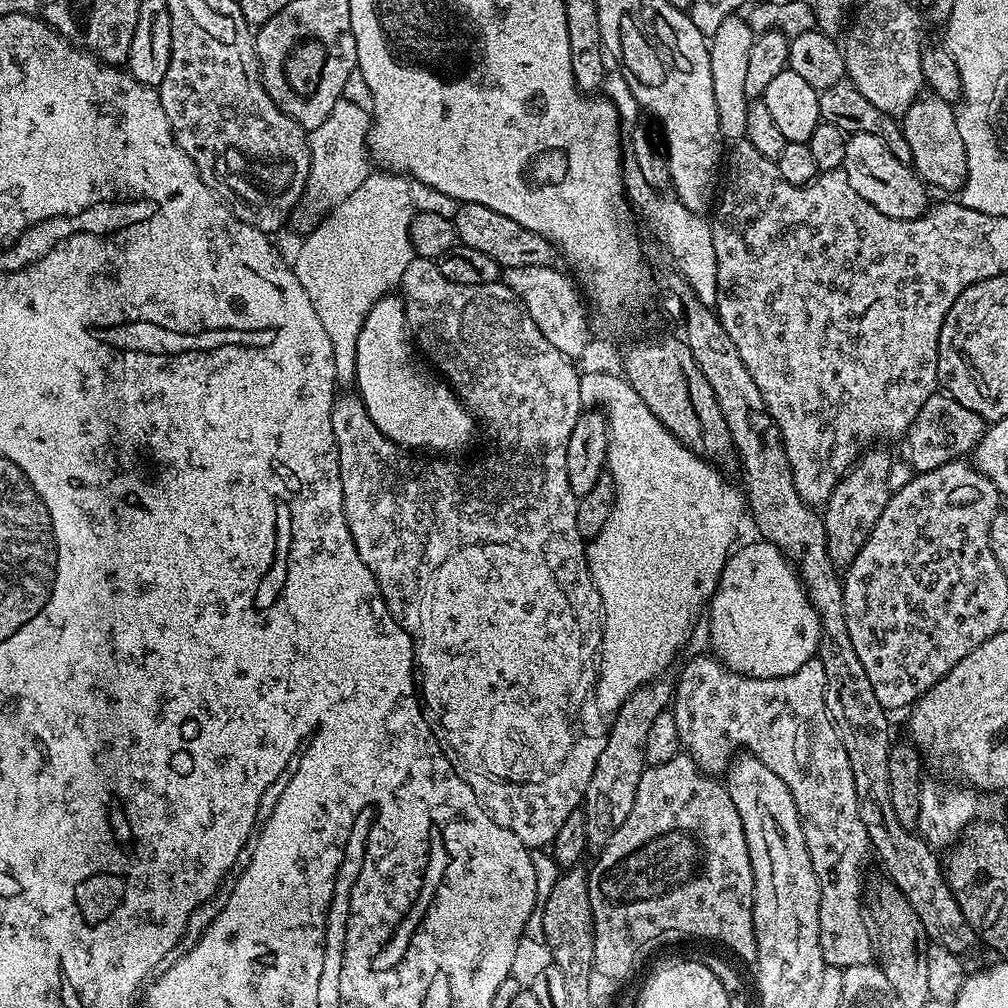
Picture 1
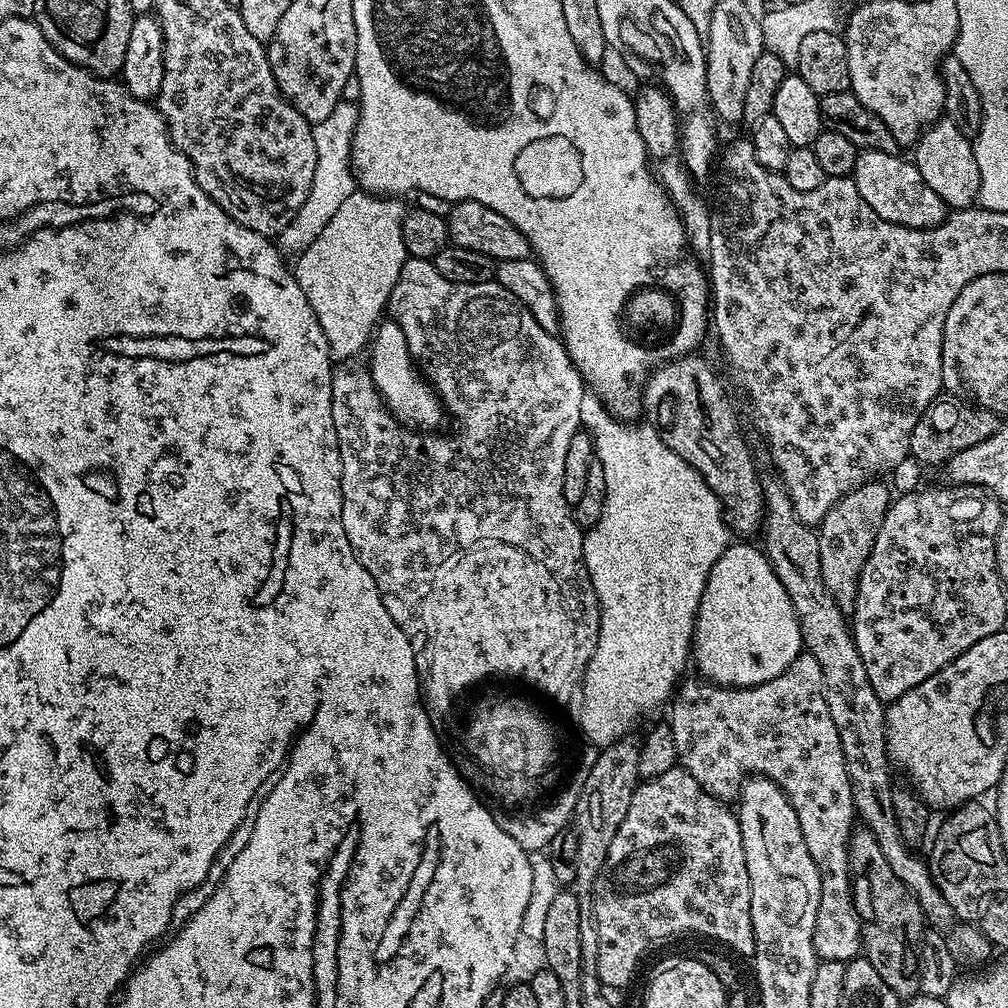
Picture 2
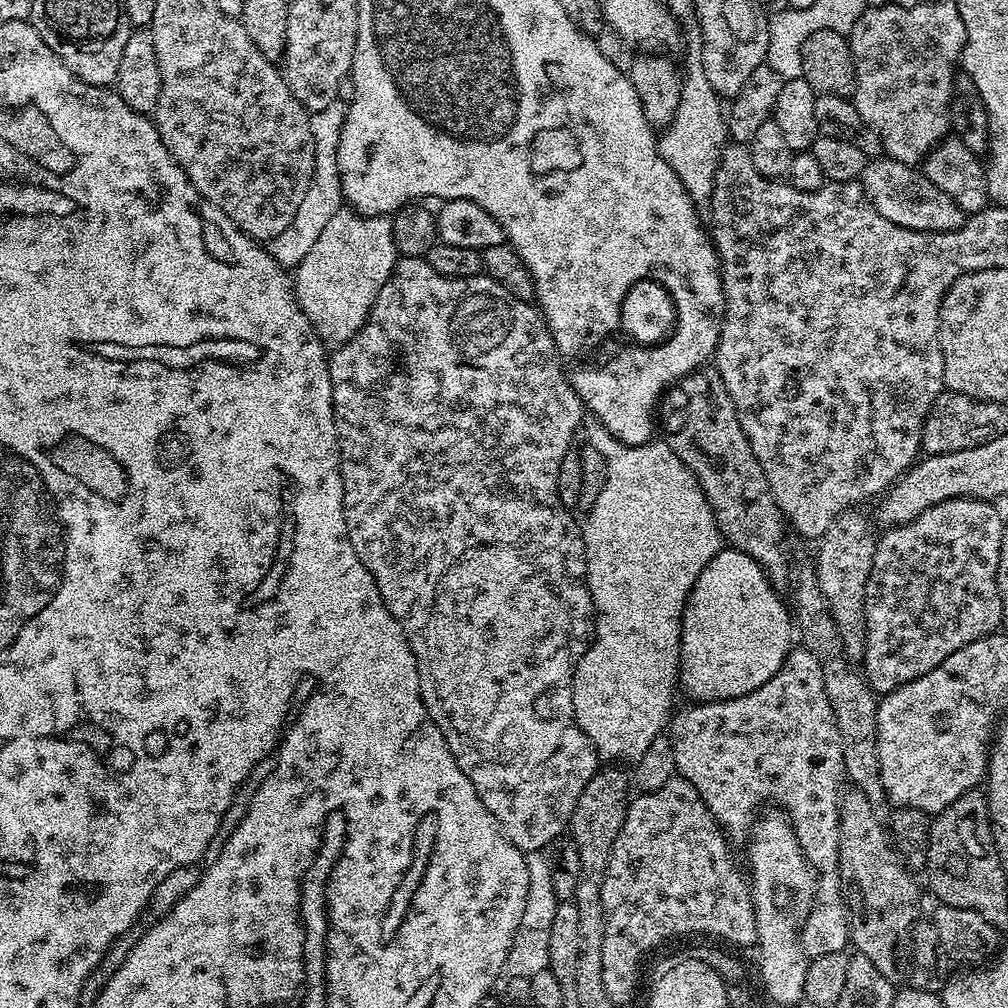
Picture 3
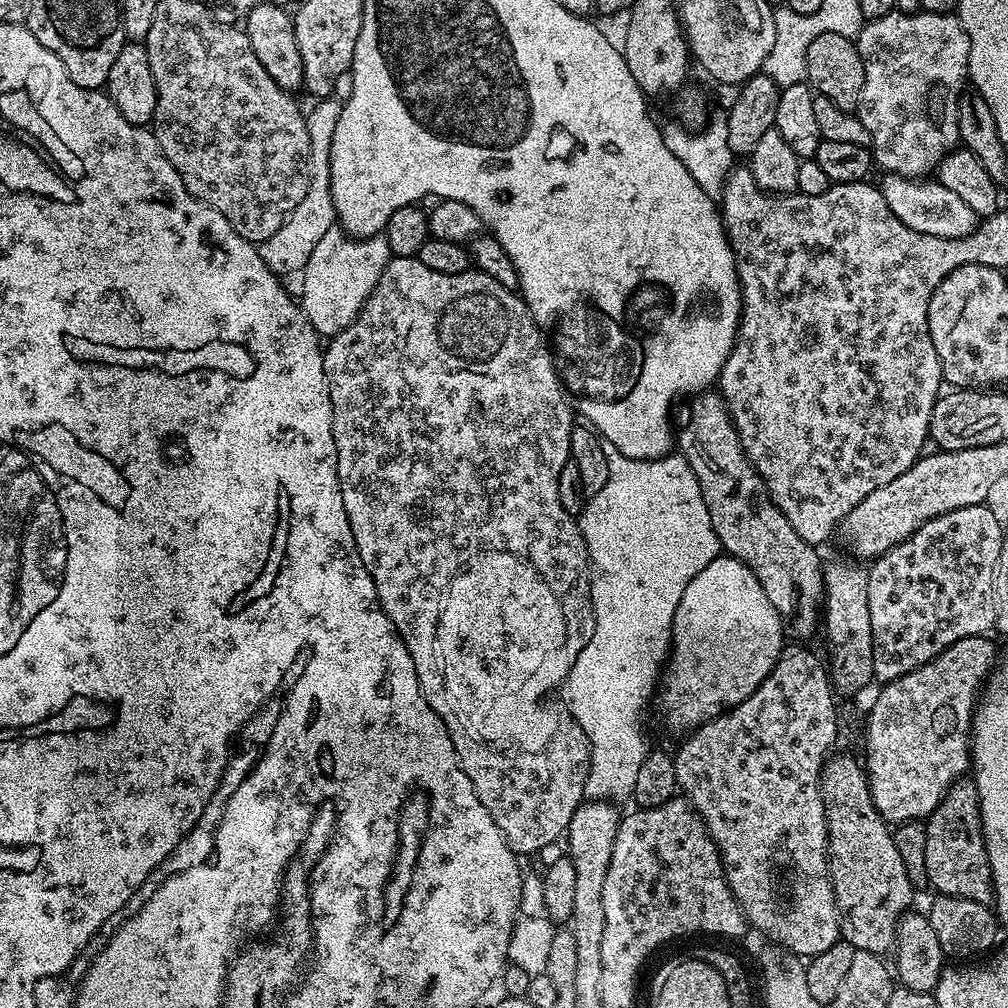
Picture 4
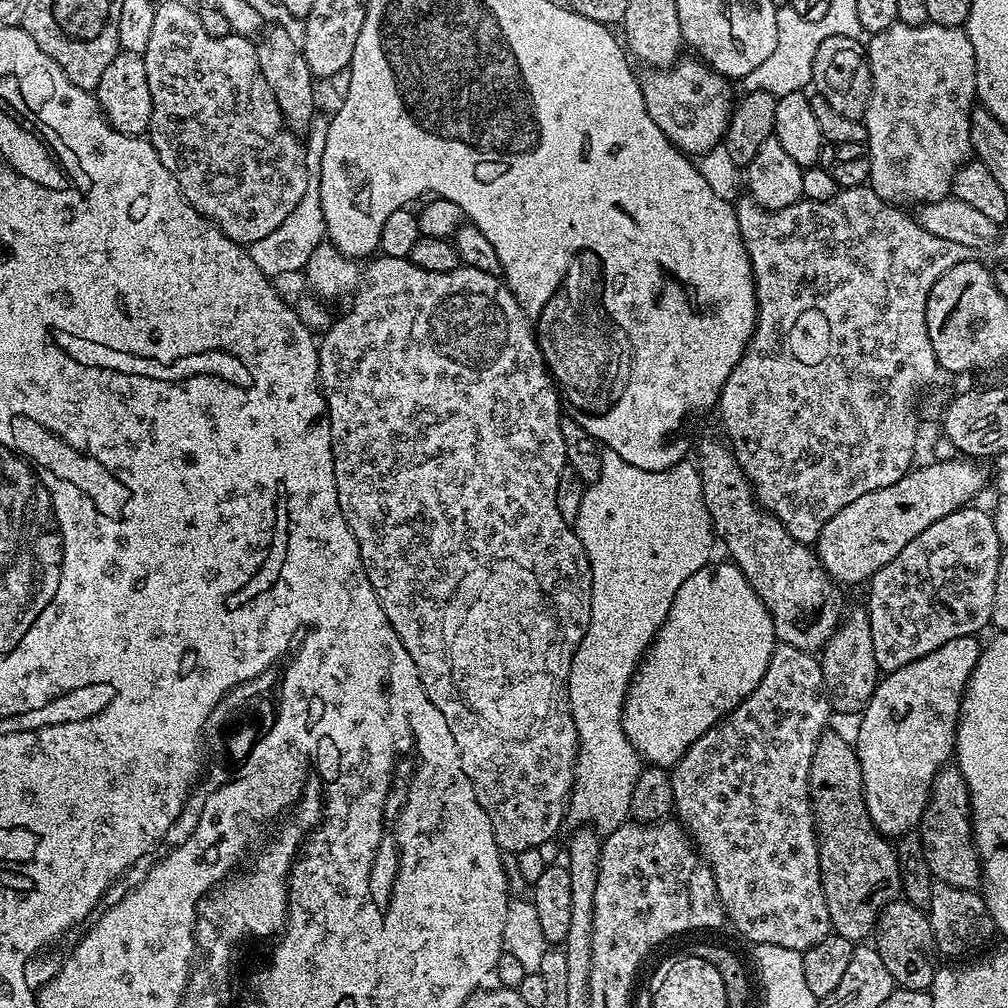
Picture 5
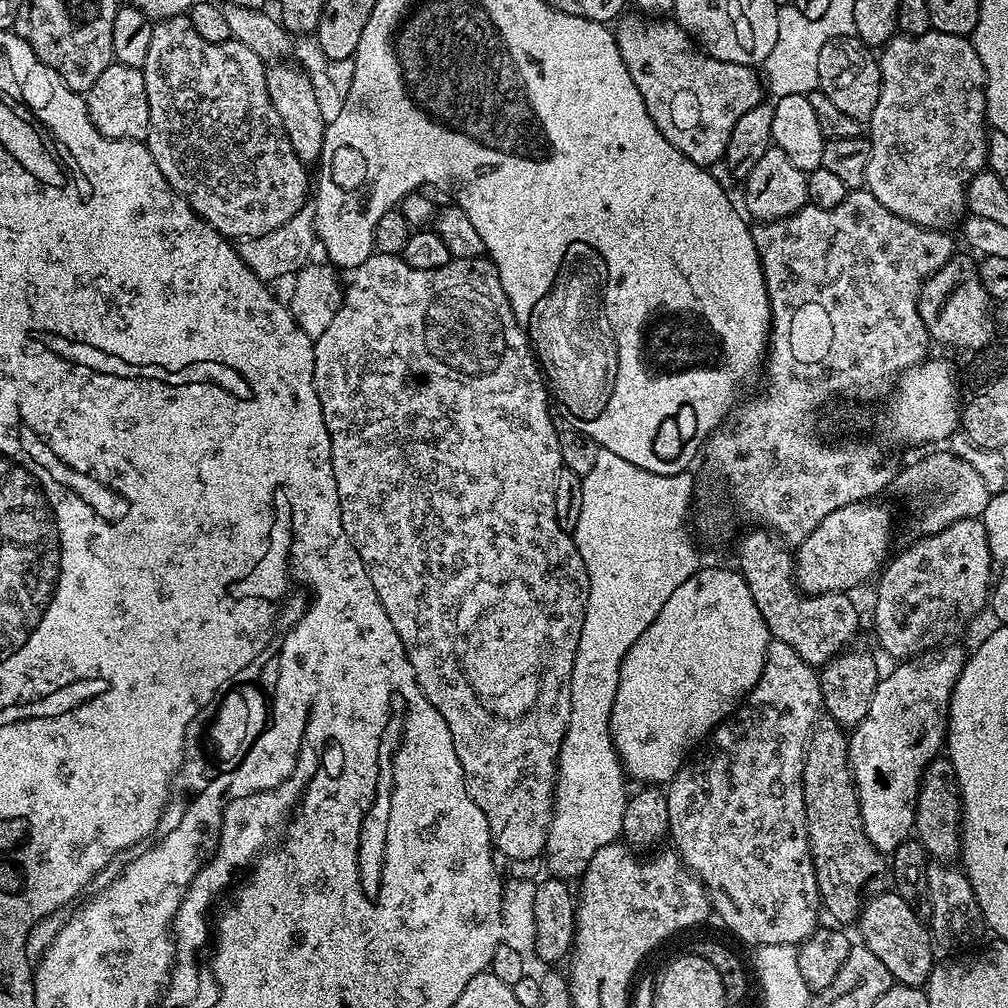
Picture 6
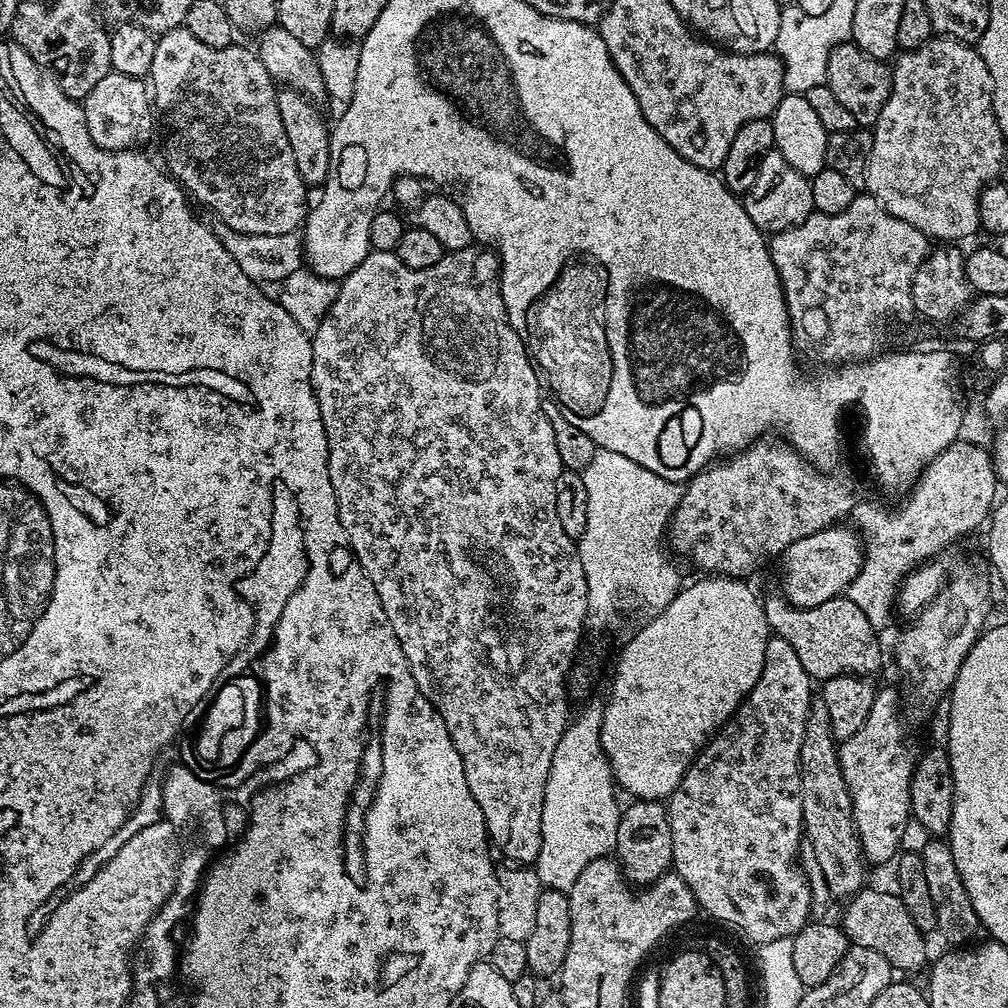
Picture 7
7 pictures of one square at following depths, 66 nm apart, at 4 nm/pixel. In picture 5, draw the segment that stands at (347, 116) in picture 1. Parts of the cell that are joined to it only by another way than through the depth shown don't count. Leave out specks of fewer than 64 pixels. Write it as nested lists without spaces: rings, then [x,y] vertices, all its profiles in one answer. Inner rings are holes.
[[[318,114],[313,120],[310,130],[303,141],[304,157],[306,158],[306,174],[308,175],[308,185],[306,194],[302,194],[302,202],[290,210],[286,217],[286,222],[278,226],[266,238],[258,238],[258,242],[247,245],[250,258],[254,258],[254,266],[262,270],[270,278],[276,276],[288,276],[291,272],[307,269],[310,254],[318,250],[320,244],[326,240],[326,218],[322,214],[322,190],[320,189],[320,175],[322,174],[322,150],[326,150],[326,134],[328,133],[329,117]]]

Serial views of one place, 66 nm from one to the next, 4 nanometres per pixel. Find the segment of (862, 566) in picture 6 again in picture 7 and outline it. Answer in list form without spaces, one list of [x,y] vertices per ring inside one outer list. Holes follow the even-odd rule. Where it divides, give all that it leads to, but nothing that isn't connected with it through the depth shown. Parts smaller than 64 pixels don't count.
[[[844,526],[823,528],[806,538],[798,538],[789,548],[785,548],[780,560],[780,588],[785,600],[795,608],[813,608],[827,600],[841,595],[848,583],[859,574],[864,564],[862,540]]]

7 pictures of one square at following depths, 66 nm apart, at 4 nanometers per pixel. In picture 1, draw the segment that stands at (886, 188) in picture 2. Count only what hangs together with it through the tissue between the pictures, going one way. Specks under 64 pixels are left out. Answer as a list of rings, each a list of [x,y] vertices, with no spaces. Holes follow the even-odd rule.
[[[854,132],[848,136],[842,171],[846,174],[850,186],[854,186],[854,190],[858,190],[858,194],[862,194],[862,198],[866,198],[870,206],[874,206],[874,210],[890,218],[913,220],[921,216],[923,212],[927,212],[930,207],[929,189],[924,181],[909,165],[894,158],[886,142],[882,142],[882,138],[874,138],[874,134]]]

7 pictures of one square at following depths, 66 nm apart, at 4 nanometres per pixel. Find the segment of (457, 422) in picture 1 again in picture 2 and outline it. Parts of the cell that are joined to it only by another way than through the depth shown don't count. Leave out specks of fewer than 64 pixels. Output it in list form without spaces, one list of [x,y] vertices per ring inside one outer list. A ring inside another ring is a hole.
[[[388,318],[376,325],[367,356],[366,371],[372,375],[372,384],[376,387],[376,393],[380,395],[385,408],[401,424],[413,430],[439,429],[436,427],[446,420],[444,405],[414,363],[406,342],[406,334],[402,334],[395,320]]]

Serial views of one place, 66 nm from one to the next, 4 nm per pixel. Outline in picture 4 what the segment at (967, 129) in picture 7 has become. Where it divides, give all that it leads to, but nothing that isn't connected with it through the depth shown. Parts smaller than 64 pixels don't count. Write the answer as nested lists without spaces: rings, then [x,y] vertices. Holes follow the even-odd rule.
[[[887,12],[867,21],[854,40],[864,63],[864,81],[856,115],[862,126],[870,130],[870,151],[877,169],[890,176],[905,176],[911,180],[928,178],[943,160],[956,151],[958,134],[958,102],[966,91],[970,38],[960,24],[959,15],[946,12]]]

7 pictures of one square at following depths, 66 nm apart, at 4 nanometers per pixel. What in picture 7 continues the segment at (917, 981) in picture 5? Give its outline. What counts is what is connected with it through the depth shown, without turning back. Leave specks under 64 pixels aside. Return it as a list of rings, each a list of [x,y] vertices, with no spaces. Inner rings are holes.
[[[865,886],[845,904],[848,905],[844,908],[842,927],[855,947],[878,950],[897,973],[912,972],[924,959],[929,959],[928,948],[924,945],[925,933],[914,926],[914,918],[910,918],[895,891],[883,892],[880,888]]]

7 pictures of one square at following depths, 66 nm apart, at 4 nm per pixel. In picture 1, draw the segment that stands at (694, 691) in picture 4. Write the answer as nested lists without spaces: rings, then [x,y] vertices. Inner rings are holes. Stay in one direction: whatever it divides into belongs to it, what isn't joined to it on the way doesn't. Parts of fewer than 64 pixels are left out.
[[[756,538],[753,544],[742,544],[724,563],[720,581],[716,584],[716,593],[706,605],[711,651],[719,663],[725,664],[739,676],[782,678],[786,674],[794,674],[794,670],[817,655],[820,646],[820,615],[810,602],[799,572],[792,561],[778,550],[778,546],[763,538]]]

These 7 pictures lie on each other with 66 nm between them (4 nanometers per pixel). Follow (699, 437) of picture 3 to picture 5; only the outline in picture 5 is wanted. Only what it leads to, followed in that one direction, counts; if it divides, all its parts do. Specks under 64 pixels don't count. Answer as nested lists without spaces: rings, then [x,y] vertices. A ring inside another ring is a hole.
[[[704,436],[700,440],[700,445],[695,445],[694,463],[700,470],[700,477],[702,478],[702,498],[706,502],[706,510],[712,519],[713,533],[724,543],[724,548],[729,552],[731,563],[735,564],[737,568],[742,570],[742,574],[746,578],[746,582],[750,582],[750,586],[754,590],[754,594],[758,594],[758,598],[762,598],[762,606],[766,606],[766,610],[770,614],[770,618],[774,622],[774,630],[776,631],[776,638],[779,643],[789,644],[790,646],[798,646],[798,650],[806,650],[813,654],[819,653],[823,646],[834,634],[834,630],[842,622],[842,617],[846,611],[846,603],[840,597],[841,589],[837,587],[831,576],[825,572],[824,567],[820,565],[820,560],[816,556],[815,551],[809,545],[798,542],[790,534],[790,530],[786,530],[786,526],[782,526],[782,522],[776,517],[775,512],[763,507],[759,500],[756,499],[756,494],[752,486],[751,480],[746,478],[746,474],[740,468],[740,463],[736,461],[736,453],[732,451],[731,447],[723,439],[715,440],[712,436]]]

